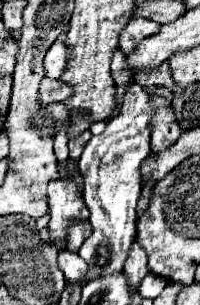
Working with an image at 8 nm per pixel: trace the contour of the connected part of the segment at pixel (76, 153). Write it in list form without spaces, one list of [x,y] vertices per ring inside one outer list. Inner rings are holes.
[[[85,130],[85,132],[81,132],[79,136],[75,136],[73,140],[69,140],[69,156],[77,162],[79,160],[79,156],[81,156],[81,150],[83,150],[83,146],[89,142],[89,138],[91,138],[93,134],[89,132],[89,130]]]

